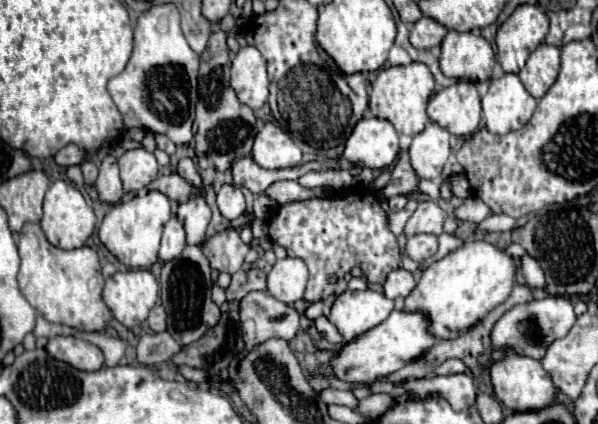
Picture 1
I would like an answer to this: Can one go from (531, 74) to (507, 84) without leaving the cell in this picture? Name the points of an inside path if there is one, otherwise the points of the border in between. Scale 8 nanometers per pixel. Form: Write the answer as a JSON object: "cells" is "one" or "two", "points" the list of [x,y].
{"cells":"two","points":[[518,74],[522,85],[537,100]]}

